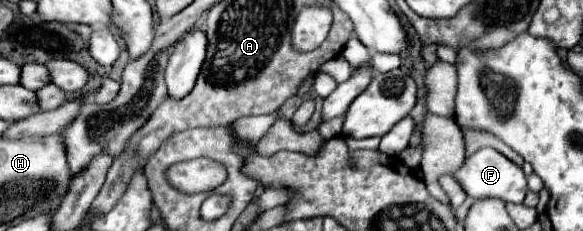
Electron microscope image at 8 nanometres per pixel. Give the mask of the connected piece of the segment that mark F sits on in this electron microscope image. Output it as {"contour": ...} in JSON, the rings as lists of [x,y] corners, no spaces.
{"contour":[[[482,147],[476,153],[468,155],[464,159],[464,163],[460,165],[460,169],[456,169],[454,179],[460,183],[460,187],[464,189],[464,193],[468,197],[498,197],[502,201],[510,201],[510,203],[522,203],[524,195],[528,191],[526,187],[526,175],[524,171],[512,163],[510,159],[506,159],[502,153],[498,153],[492,147]]]}

